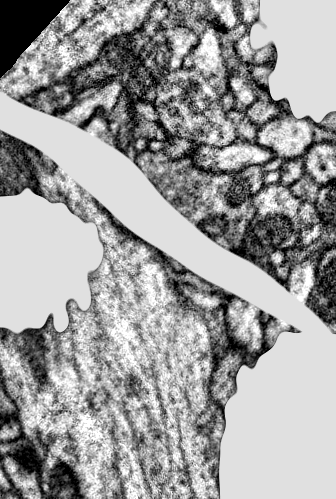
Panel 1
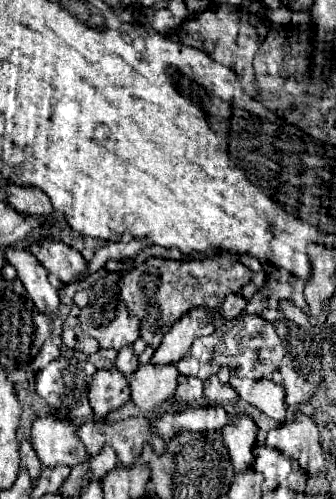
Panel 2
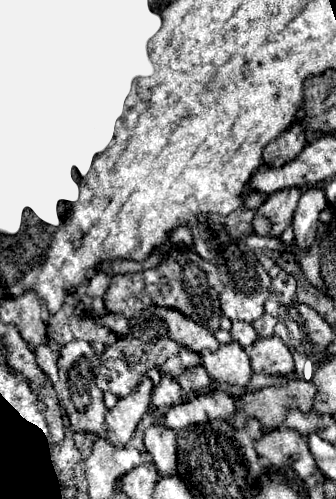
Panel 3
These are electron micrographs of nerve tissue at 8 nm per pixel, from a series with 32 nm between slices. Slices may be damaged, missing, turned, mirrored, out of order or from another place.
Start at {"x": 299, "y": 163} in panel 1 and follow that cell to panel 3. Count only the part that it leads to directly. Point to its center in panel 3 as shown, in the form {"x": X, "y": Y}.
{"x": 243, "y": 334}

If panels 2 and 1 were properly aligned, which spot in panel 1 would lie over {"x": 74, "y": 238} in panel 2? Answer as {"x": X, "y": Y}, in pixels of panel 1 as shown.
{"x": 219, "y": 336}

